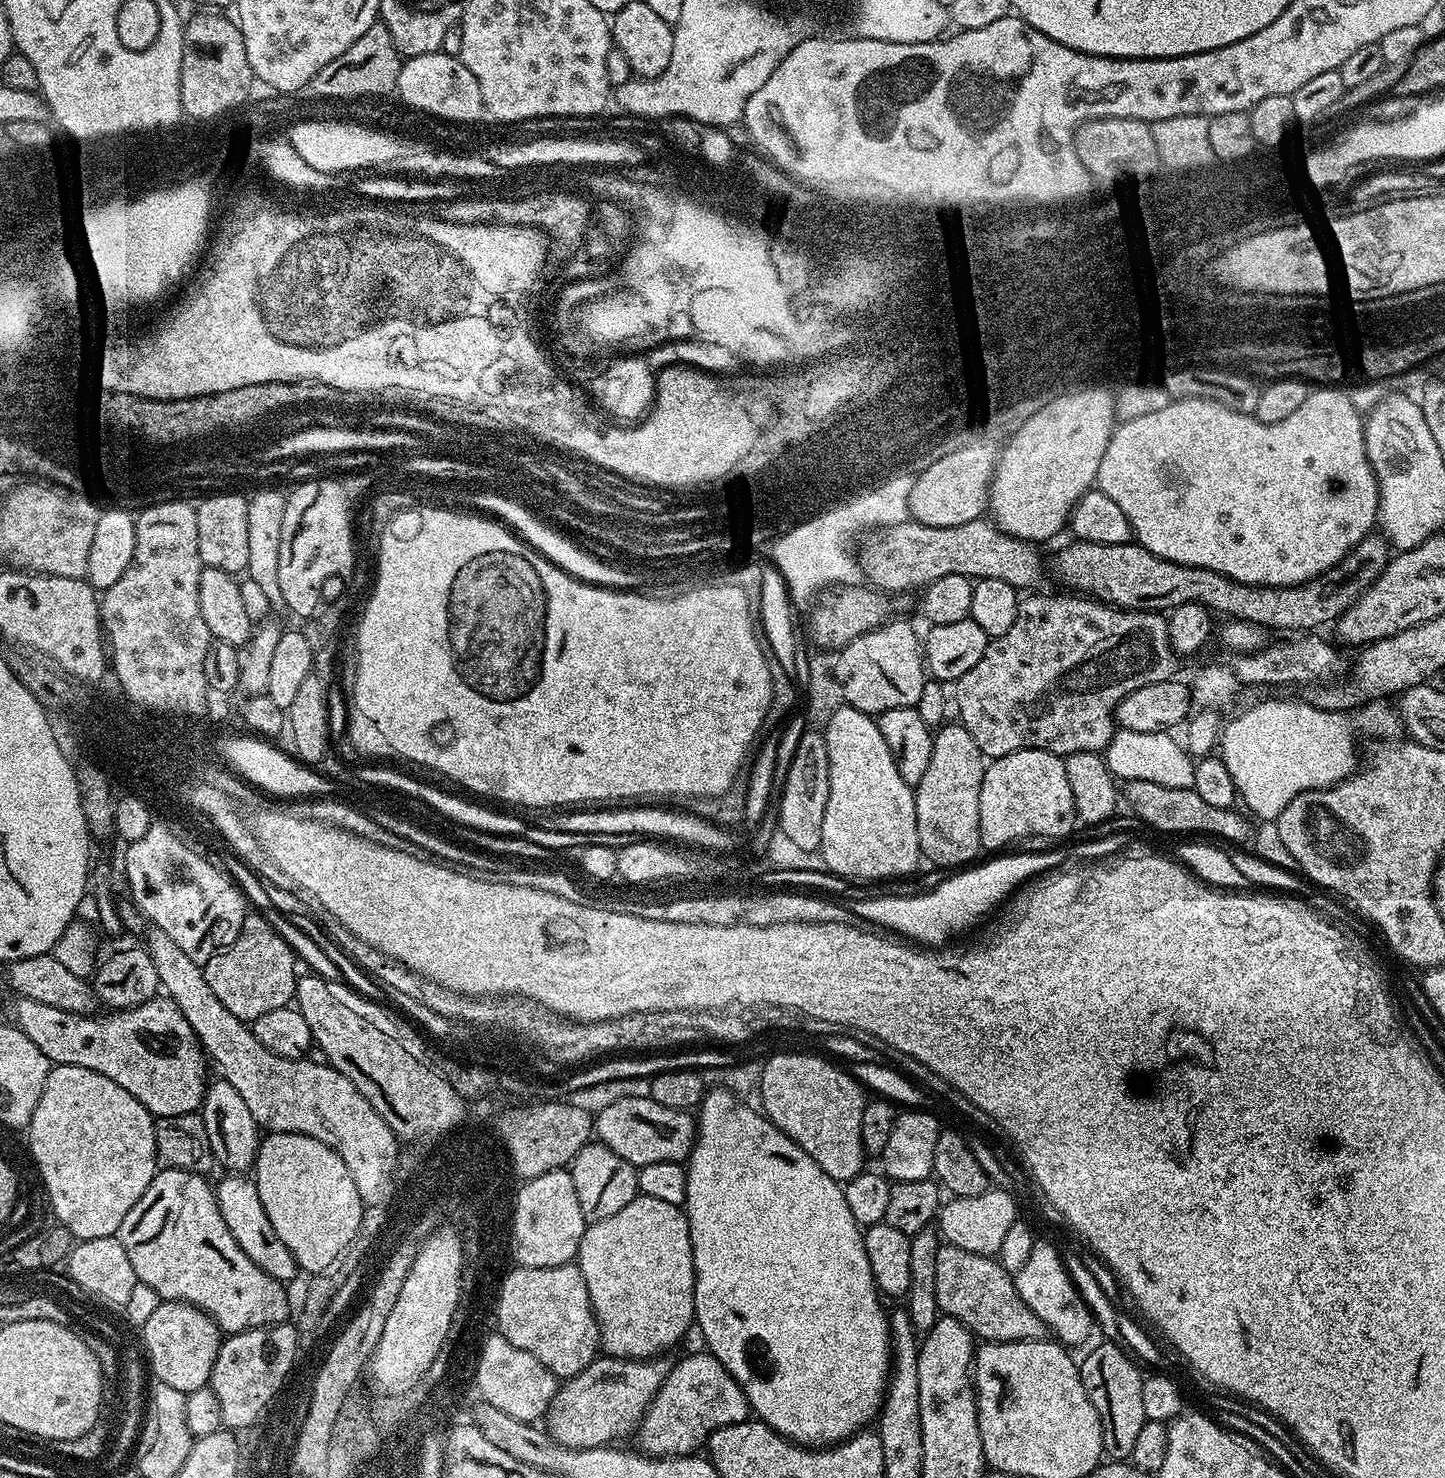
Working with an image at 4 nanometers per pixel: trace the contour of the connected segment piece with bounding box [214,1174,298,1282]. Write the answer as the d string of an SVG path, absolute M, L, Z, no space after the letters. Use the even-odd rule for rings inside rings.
M228 1174L225 1180L215 1185L218 1210L226 1226L230 1226L230 1234L234 1234L234 1242L250 1257L250 1262L258 1266L258 1270L266 1270L270 1278L281 1282L289 1282L298 1273L298 1265L294 1254L290 1254L288 1247L274 1234L274 1226L270 1226L270 1218L262 1206L262 1198L258 1198L255 1179L244 1174Z

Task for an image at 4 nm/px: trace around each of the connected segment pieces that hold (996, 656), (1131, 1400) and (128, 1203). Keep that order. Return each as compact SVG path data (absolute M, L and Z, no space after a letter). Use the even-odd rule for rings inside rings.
M1028 594L1021 599L1018 614L1014 618L1014 626L1010 626L1010 630L1006 630L1006 634L989 639L986 654L982 654L982 658L978 658L978 666L966 670L966 674L962 674L962 678L955 681L954 708L960 711L959 723L963 724L964 728L970 732L970 737L974 738L974 742L977 743L978 749L981 750L981 754L985 758L1005 756L1023 748L1046 750L1061 758L1075 752L1103 753L1109 742L1112 741L1112 735L1118 730L1114 713L1117 706L1126 698L1126 694L1130 694L1142 686L1150 686L1154 682L1171 680L1177 675L1178 653L1172 649L1168 621L1156 610L1125 610L1109 606L1095 598L1085 598L1080 594L1064 594L1068 596L1032 595L1036 594Z
M1100 1342L1097 1348L1087 1349L1088 1357L1079 1361L1080 1377L1086 1386L1094 1410L1102 1422L1102 1442L1104 1451L1113 1461L1124 1462L1134 1450L1134 1441L1144 1425L1142 1410L1142 1382L1144 1376L1139 1372L1137 1361L1121 1345Z
M57 1064L49 1071L46 1086L42 1090L42 1098L38 1098L38 1106L34 1110L31 1122L28 1123L26 1135L28 1135L28 1148L32 1151L32 1160L36 1163L41 1178L44 1179L44 1188L48 1191L49 1202L52 1203L52 1212L60 1219L57 1220L59 1227L65 1228L77 1241L106 1238L119 1233L126 1214L130 1214L134 1202L138 1202L138 1198L146 1194L150 1182L156 1177L158 1167L156 1165L155 1130L156 1120L152 1113L145 1110L142 1102L138 1102L138 1098L126 1094L126 1090L122 1090L122 1086L118 1086L110 1078L94 1070L86 1070L82 1066L70 1066L69 1064Z

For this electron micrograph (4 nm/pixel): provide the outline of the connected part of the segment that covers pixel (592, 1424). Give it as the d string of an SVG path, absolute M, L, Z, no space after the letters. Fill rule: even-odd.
M607 1354L592 1360L586 1370L582 1370L576 1376L567 1377L557 1387L556 1396L549 1405L546 1413L546 1431L553 1436L562 1446L567 1448L603 1448L620 1442L623 1436L628 1436L637 1431L640 1421L644 1419L645 1412L652 1404L652 1400L658 1394L658 1390L664 1385L670 1369L669 1362L664 1358L651 1360L627 1360Z

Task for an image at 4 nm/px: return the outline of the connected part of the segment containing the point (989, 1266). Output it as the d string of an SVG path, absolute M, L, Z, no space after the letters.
M941 1246L938 1266L934 1270L934 1286L941 1313L965 1324L973 1337L981 1341L1038 1340L1045 1335L1046 1329L1038 1314L1022 1302L1013 1273L1005 1270L999 1259L970 1254L970 1250Z

